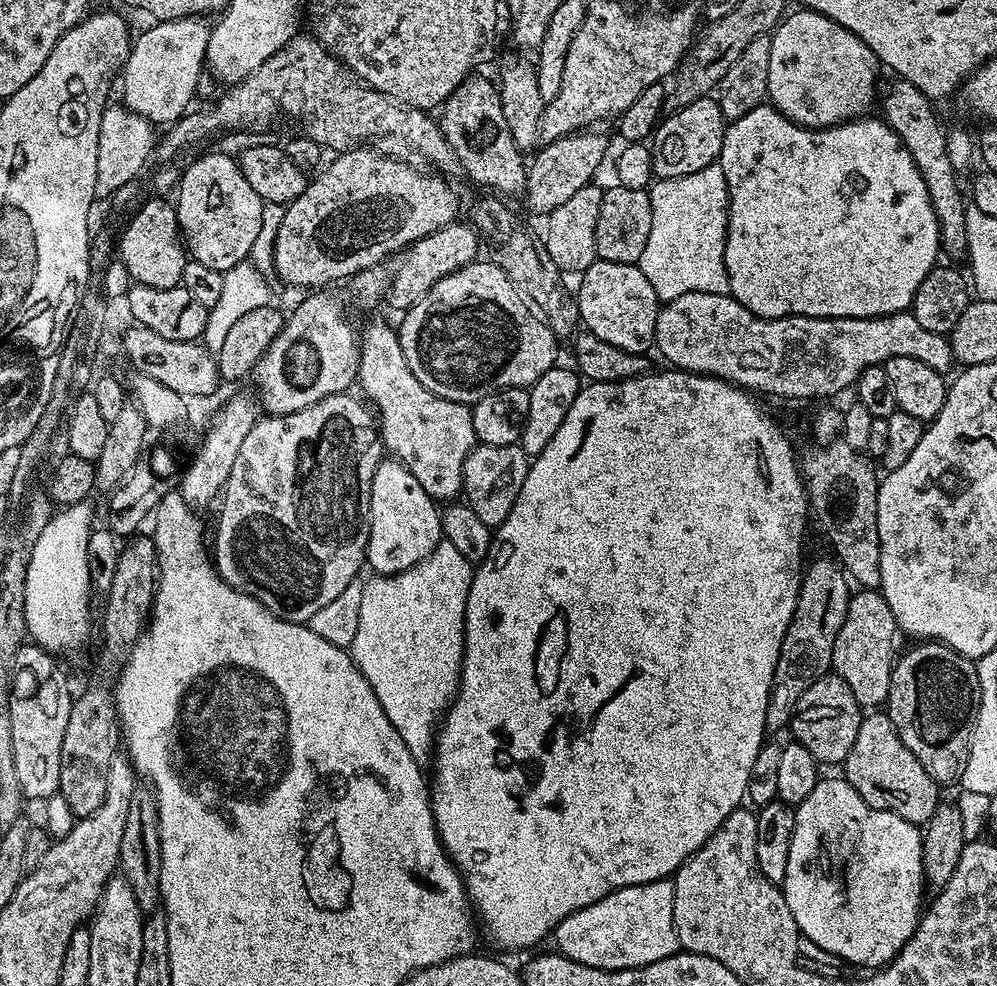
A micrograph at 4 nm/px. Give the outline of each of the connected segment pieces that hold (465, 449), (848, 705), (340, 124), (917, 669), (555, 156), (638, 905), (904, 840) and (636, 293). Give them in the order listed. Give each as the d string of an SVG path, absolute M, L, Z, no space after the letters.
M370 321L364 333L359 333L358 347L358 388L372 399L383 451L404 464L433 501L455 501L460 487L462 492L466 484L464 459L478 444L471 407L426 390L426 386L414 378L410 366L406 366L406 354L402 354L397 329L386 321Z
M835 674L819 676L809 683L800 701L796 704L794 719L790 724L795 743L804 744L806 750L814 754L821 765L843 765L846 754L850 754L850 746L854 746L854 738L858 738L858 726L862 719L860 703L850 694L850 686L842 682Z
M297 34L277 53L267 58L266 62L258 66L252 74L231 85L227 90L221 91L205 108L208 109L198 113L197 116L189 115L187 119L181 118L176 123L169 125L163 131L164 136L162 134L157 139L149 160L154 187L175 187L184 175L184 170L195 160L196 146L207 136L212 136L215 132L260 132L267 126L271 116L289 116L290 119L297 120L300 123L299 131L303 135L310 137L313 142L320 145L321 149L328 150L328 147L332 147L331 151L336 154L364 145L369 149L381 152L382 155L388 156L392 160L403 160L416 166L423 165L422 162L425 160L426 163L436 167L433 169L444 174L457 171L458 168L456 155L450 150L444 135L441 134L437 121L433 117L431 120L428 117L431 115L425 109L409 108L408 105L401 104L399 100L393 100L391 96L385 96L383 92L377 92L375 88L370 88L367 84L357 80L311 34L305 34L305 36Z
M920 642L917 648L912 648L904 657L897 659L892 666L892 681L888 691L886 711L891 716L896 733L903 742L922 762L926 774L934 778L941 786L959 785L967 764L968 743L971 740L973 715L976 711L980 679L976 673L973 661L960 656L953 648L947 648L939 642Z
M585 130L563 136L562 139L545 143L544 148L529 161L525 171L524 199L534 214L547 216L558 206L562 206L571 195L591 183L606 152L606 140L600 134Z
M671 879L653 880L649 884L639 884L638 886L626 886L617 892L611 892L606 898L594 902L577 912L571 912L556 928L554 933L555 947L560 955L570 958L574 962L582 962L582 966L594 966L602 970L622 970L623 968L641 968L650 962L658 962L662 958L670 958L675 952L681 951L680 940L676 936L676 927L674 926L674 883Z
M843 778L817 780L814 790L806 794L801 804L795 805L794 811L796 821L794 822L794 834L790 838L790 858L786 858L786 874L782 881L782 891L786 898L786 906L790 906L790 914L794 914L794 922L798 926L801 937L805 941L809 940L814 947L829 952L832 956L841 956L842 959L849 960L852 964L865 964L868 970L876 970L881 966L891 964L896 955L908 945L922 915L920 899L924 896L926 881L924 878L924 837L921 829L915 824L906 822L906 818L898 818L898 814L870 807Z
M597 258L579 277L580 289L575 289L576 309L580 312L580 324L593 332L602 342L618 346L633 354L644 354L653 347L656 338L656 316L661 305L654 294L654 286L646 282L639 266L606 262Z

